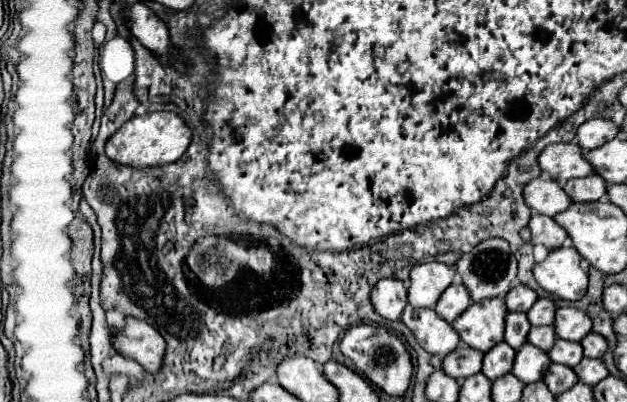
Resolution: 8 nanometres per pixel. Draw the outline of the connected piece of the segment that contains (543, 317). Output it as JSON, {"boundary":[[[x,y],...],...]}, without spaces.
{"boundary":[[[537,299],[535,305],[527,311],[527,319],[531,325],[551,325],[555,315],[555,305],[549,299]]]}

